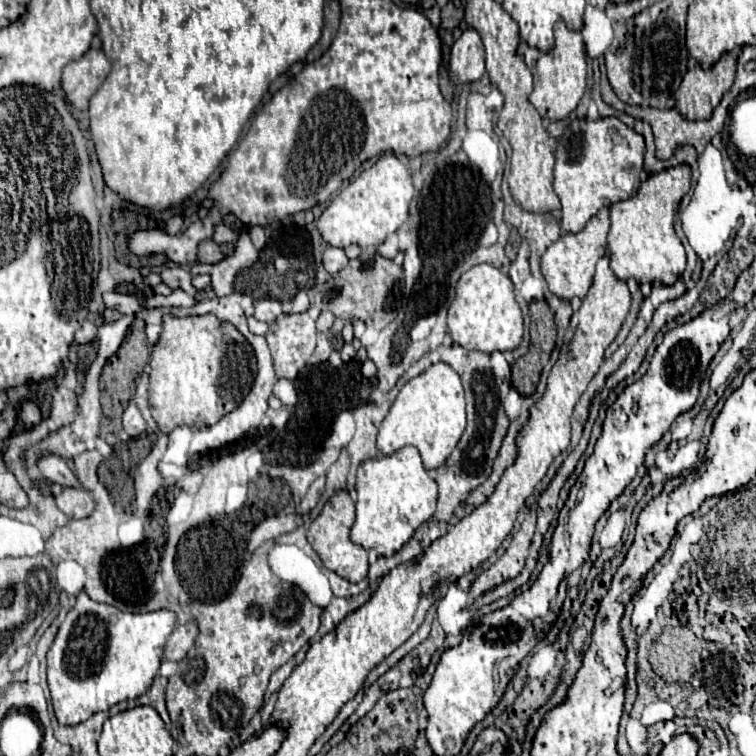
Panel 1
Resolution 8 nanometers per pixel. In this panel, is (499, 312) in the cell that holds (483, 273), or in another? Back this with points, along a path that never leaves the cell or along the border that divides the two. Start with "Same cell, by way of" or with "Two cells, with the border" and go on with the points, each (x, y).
Same cell, by way of (497, 291)

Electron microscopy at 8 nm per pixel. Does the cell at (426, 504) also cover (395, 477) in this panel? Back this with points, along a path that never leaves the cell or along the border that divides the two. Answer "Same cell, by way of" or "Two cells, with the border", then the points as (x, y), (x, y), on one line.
Same cell, by way of (413, 485)

